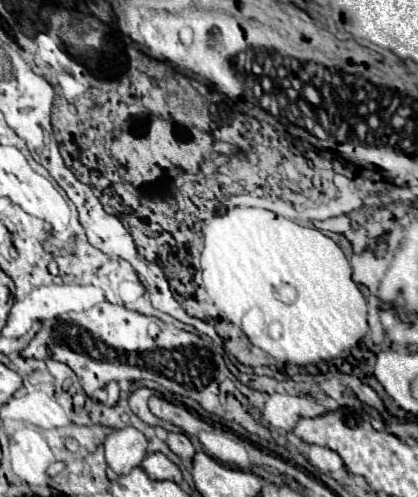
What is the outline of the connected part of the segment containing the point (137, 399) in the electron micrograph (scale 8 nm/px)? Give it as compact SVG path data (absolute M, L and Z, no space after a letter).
M140 387L140 389L136 389L134 393L130 393L130 409L132 409L142 421L146 421L148 425L160 425L160 427L164 427L164 429L176 429L176 427L172 427L170 423L166 423L166 421L158 419L156 415L152 415L152 411L148 409L148 397L150 397L152 393L154 393L154 391L148 389L148 387Z

